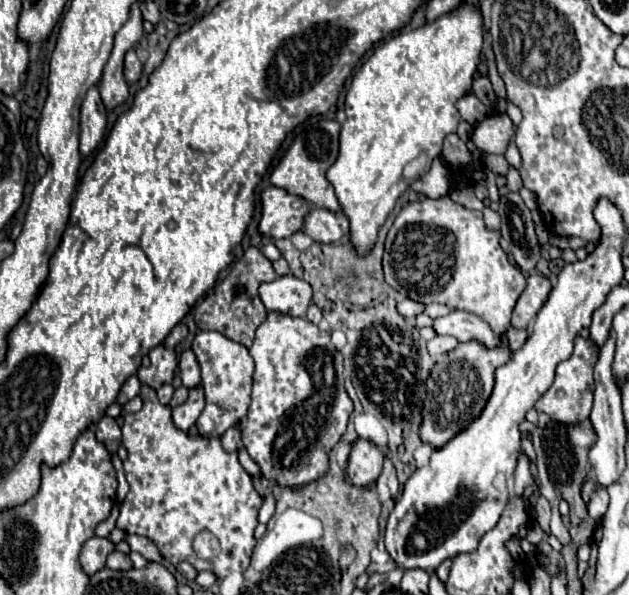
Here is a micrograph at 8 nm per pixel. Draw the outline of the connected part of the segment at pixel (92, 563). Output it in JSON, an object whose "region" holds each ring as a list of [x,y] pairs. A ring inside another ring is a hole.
{"region":[[[90,538],[80,550],[80,566],[82,570],[92,576],[96,570],[102,570],[106,564],[108,554],[114,552],[114,544],[108,538]]]}

